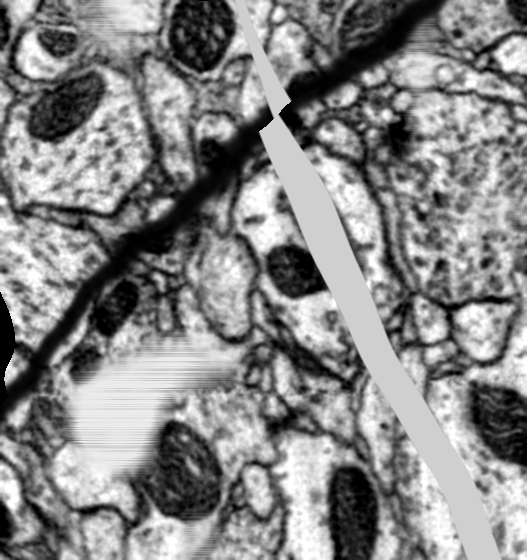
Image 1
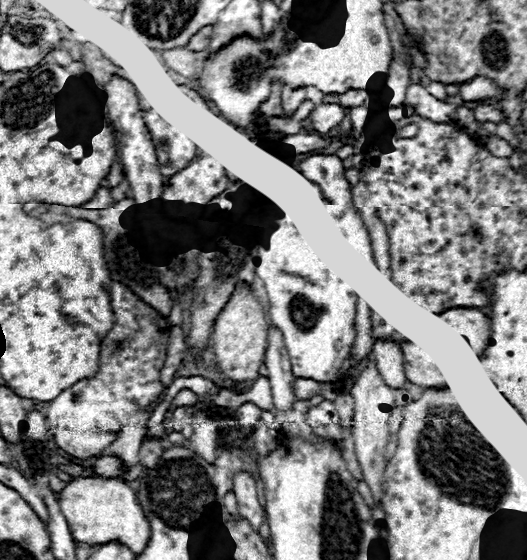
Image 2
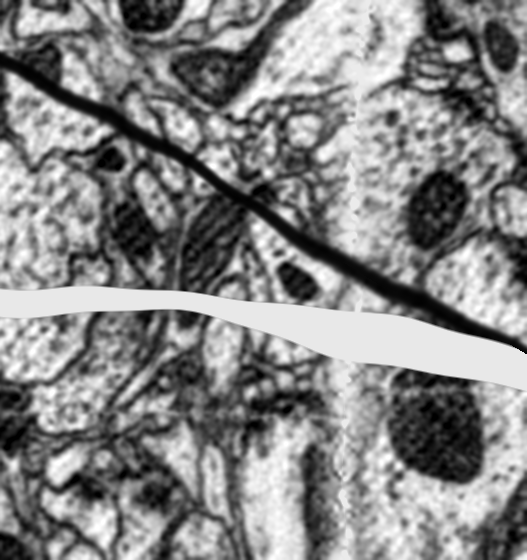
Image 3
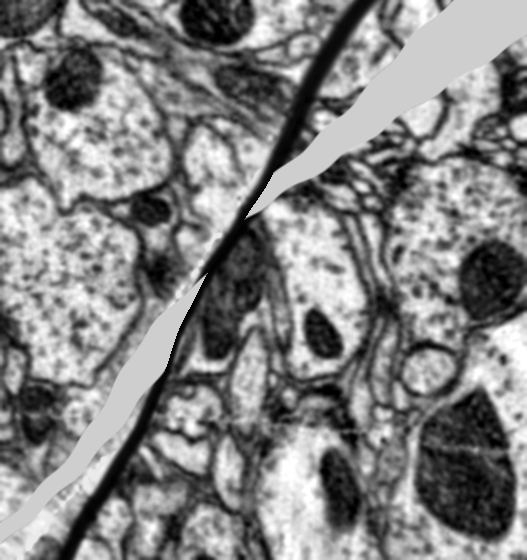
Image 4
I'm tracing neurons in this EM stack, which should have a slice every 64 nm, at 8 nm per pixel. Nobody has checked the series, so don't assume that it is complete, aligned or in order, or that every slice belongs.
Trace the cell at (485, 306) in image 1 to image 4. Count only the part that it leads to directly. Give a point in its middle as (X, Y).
(430, 370)

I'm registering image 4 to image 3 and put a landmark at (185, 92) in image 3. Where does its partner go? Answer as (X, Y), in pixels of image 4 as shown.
(254, 116)

